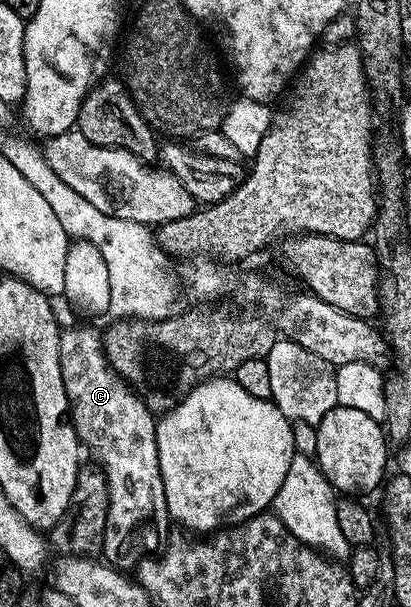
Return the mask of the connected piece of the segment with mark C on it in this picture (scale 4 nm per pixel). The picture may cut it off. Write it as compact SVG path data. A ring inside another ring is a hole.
M89 326L62 329L59 356L63 384L69 397L73 429L77 431L80 445L84 449L86 446L93 453L92 461L103 471L105 486L109 490L107 524L103 536L105 545L103 558L108 565L122 572L129 572L146 558L156 555L166 539L170 537L168 534L171 519L167 508L167 496L163 492L163 476L159 472L155 415L153 411L146 408L144 400L138 396L137 391L132 389L121 375L113 371L100 329L92 330Z

